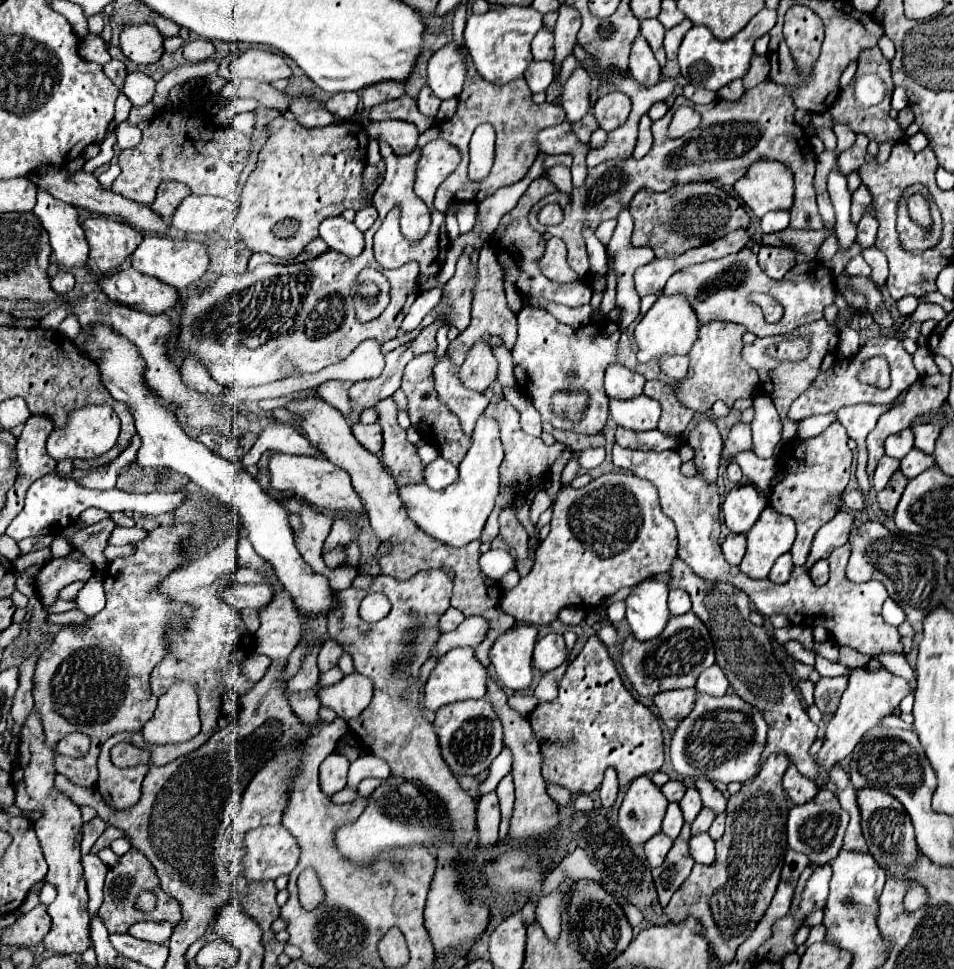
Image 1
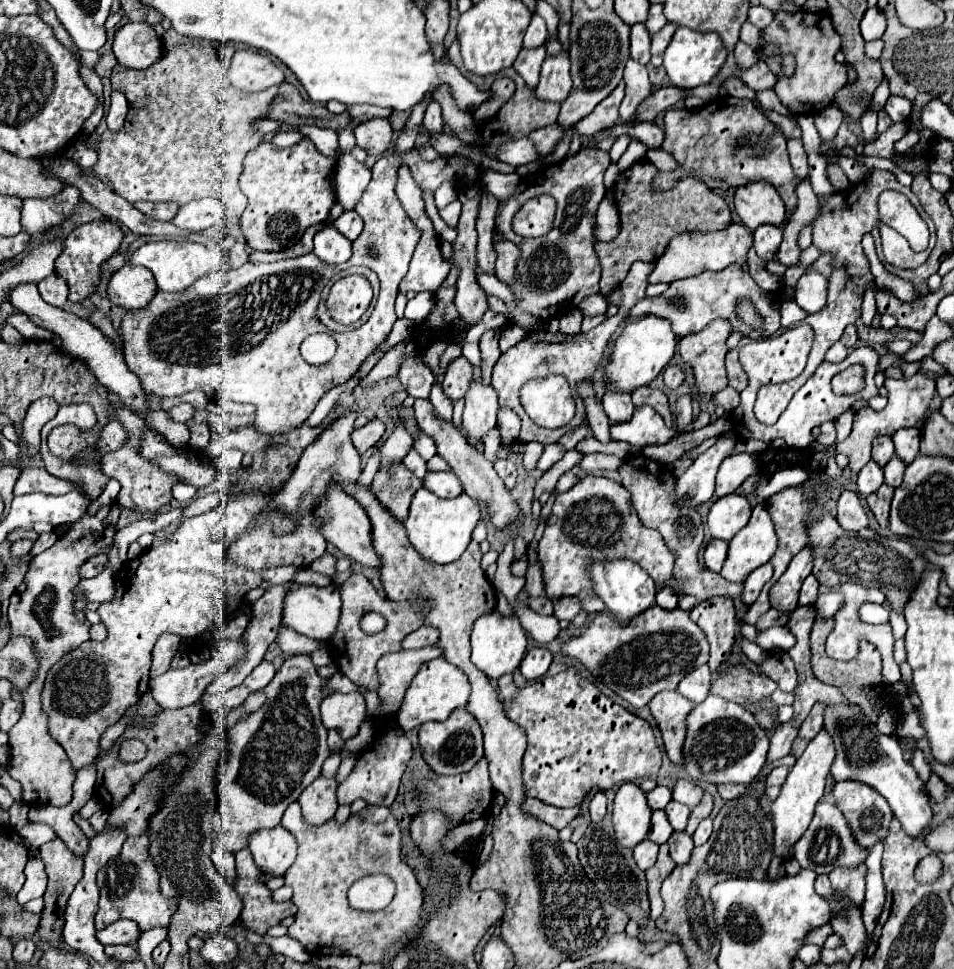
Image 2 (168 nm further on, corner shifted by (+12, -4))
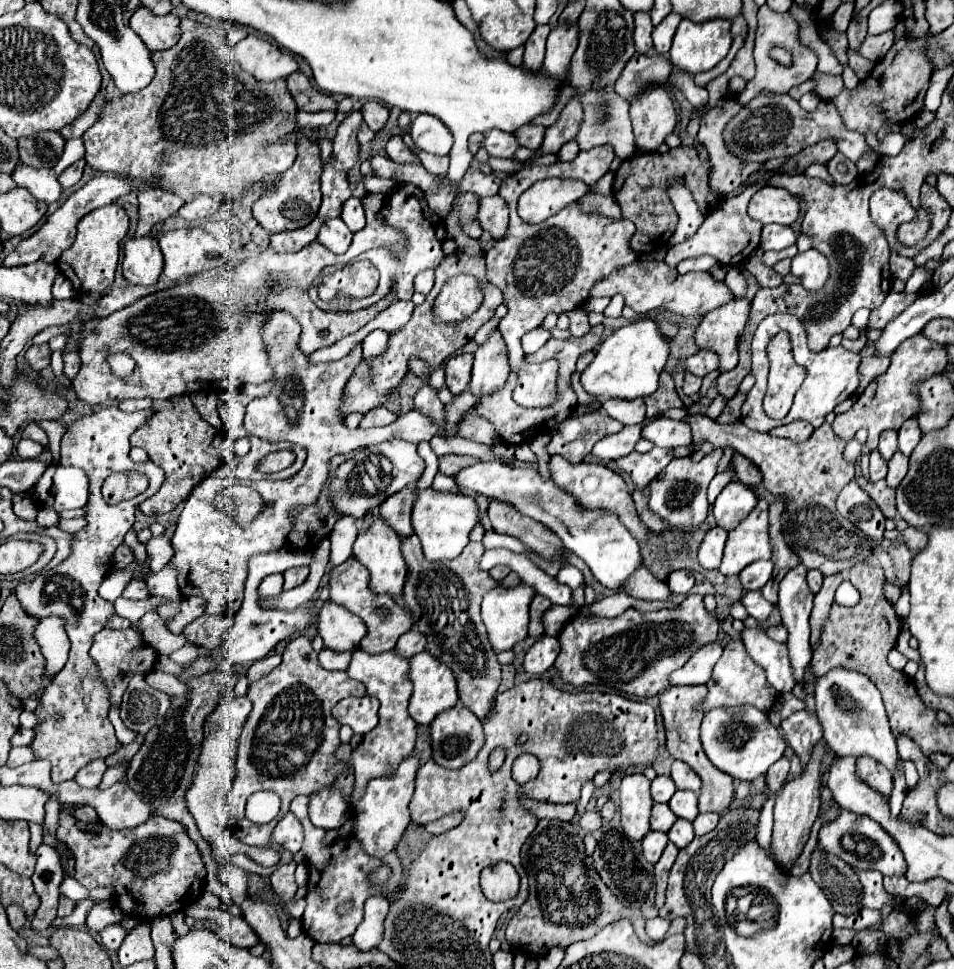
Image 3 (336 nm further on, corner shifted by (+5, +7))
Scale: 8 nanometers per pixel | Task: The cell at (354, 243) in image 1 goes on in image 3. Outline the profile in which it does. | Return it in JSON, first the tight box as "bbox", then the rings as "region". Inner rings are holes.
{"bbox":[317,219,353,253],"region":[[[327,219],[317,235],[317,241],[333,253],[345,253],[351,245],[351,237],[353,233],[345,227],[343,219]]]}

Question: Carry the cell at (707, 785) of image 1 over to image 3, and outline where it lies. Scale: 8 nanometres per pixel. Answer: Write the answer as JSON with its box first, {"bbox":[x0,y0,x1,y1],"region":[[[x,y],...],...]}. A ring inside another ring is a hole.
{"bbox":[671,761,701,793],"region":[[[673,761],[673,765],[671,765],[671,779],[675,781],[677,789],[689,789],[689,791],[695,791],[695,793],[701,789],[699,775],[683,761]]]}

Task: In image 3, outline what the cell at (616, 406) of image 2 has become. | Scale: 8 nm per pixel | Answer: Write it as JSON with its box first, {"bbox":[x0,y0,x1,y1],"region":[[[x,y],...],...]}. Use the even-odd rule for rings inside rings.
{"bbox":[603,399,645,425],"region":[[[609,399],[603,403],[603,409],[609,417],[621,421],[623,425],[635,425],[645,419],[645,403],[643,399],[623,401],[623,399]]]}

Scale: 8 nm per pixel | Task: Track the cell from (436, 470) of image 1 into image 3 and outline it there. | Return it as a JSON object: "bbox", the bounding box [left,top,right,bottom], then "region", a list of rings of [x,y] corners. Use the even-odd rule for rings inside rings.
{"bbox":[455,461,641,591],"region":[[[483,461],[463,469],[455,481],[461,489],[481,493],[487,499],[511,503],[519,513],[543,523],[573,555],[581,557],[589,565],[595,579],[609,591],[615,591],[641,563],[637,539],[611,511],[581,507],[571,493],[557,487],[551,479],[543,479],[533,465],[501,465],[497,461]]]}

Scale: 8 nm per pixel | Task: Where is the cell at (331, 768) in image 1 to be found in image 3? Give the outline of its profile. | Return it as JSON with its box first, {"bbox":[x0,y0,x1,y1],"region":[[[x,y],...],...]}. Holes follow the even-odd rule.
{"bbox":[309,785,349,831],"region":[[[331,785],[311,795],[309,819],[315,827],[321,827],[325,831],[339,829],[348,817],[348,809],[349,805],[343,801],[341,793]]]}

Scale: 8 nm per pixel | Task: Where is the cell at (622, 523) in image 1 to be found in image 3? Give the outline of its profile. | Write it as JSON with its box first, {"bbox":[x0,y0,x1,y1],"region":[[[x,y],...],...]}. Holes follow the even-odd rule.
{"bbox":[549,455,647,541],"region":[[[553,455],[551,461],[549,461],[549,469],[551,469],[551,479],[563,487],[565,491],[569,491],[571,495],[575,495],[579,499],[579,503],[583,507],[589,507],[589,509],[595,509],[595,507],[607,507],[609,511],[613,511],[621,521],[623,525],[631,531],[631,535],[637,539],[637,541],[645,541],[647,539],[647,527],[641,523],[641,519],[637,517],[637,511],[635,511],[635,503],[627,491],[627,485],[623,481],[623,477],[611,469],[607,469],[605,465],[599,465],[599,463],[579,463],[579,465],[573,465],[569,461],[565,461],[563,457],[559,455]]]}

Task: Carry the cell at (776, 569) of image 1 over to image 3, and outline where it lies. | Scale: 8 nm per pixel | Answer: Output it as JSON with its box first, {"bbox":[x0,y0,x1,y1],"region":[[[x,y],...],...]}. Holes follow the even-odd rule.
{"bbox":[739,561,773,591],"region":[[[755,561],[751,565],[747,565],[741,573],[739,573],[739,579],[741,579],[741,585],[745,591],[753,591],[753,589],[761,589],[769,577],[771,577],[771,571],[773,571],[773,565],[769,561]]]}

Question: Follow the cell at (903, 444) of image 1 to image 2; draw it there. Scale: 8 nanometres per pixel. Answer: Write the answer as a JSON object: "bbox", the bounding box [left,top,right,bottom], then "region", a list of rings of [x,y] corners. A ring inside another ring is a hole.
{"bbox":[872,436,894,466],"region":[[[878,436],[872,444],[872,460],[880,466],[886,466],[894,456],[894,442],[890,436]]]}

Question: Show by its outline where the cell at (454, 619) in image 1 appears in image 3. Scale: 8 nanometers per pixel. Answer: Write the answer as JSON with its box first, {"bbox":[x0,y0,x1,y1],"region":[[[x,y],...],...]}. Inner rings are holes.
{"bbox":[395,627,427,657],"region":[[[415,627],[409,629],[407,633],[403,633],[395,645],[395,651],[401,655],[401,657],[413,657],[415,653],[421,653],[427,645],[427,639],[425,635],[421,635]]]}

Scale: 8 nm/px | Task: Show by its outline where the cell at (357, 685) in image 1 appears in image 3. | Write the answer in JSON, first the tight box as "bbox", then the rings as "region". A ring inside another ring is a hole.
{"bbox":[333,697,379,735],"region":[[[347,697],[333,707],[333,717],[341,725],[349,725],[353,733],[365,735],[379,723],[379,701],[375,697]]]}

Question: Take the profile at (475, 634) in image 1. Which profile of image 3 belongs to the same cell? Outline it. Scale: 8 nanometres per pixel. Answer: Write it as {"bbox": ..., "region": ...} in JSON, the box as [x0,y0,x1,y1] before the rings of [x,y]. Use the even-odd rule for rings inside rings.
{"bbox":[347,649,417,801],"region":[[[357,649],[353,653],[347,675],[351,679],[361,681],[367,687],[367,695],[379,699],[379,703],[381,703],[379,725],[373,731],[369,731],[367,735],[363,735],[361,745],[357,749],[353,749],[353,753],[351,753],[350,762],[355,767],[355,789],[351,795],[351,801],[353,801],[363,795],[369,779],[389,775],[391,769],[395,769],[403,761],[403,757],[413,753],[415,737],[417,737],[417,733],[415,733],[417,723],[407,713],[407,703],[413,693],[413,683],[409,679],[409,661],[407,659],[399,657],[395,651],[369,655],[369,653]]]}

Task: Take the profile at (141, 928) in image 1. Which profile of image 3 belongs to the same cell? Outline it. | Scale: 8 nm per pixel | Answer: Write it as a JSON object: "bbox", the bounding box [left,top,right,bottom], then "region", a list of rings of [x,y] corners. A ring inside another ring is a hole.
{"bbox":[87,901,123,931],"region":[[[101,901],[95,903],[95,907],[91,907],[91,911],[87,913],[87,927],[91,931],[101,931],[103,927],[111,923],[119,923],[121,919],[123,919],[123,911],[115,901]]]}

